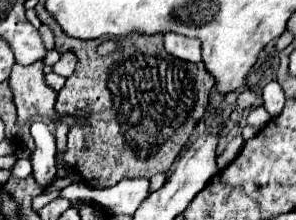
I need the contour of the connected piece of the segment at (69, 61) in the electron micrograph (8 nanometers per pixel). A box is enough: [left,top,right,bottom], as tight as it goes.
[53,53,75,77]

